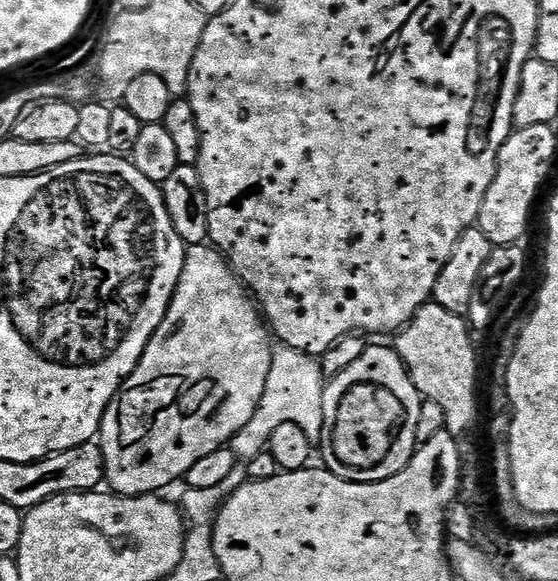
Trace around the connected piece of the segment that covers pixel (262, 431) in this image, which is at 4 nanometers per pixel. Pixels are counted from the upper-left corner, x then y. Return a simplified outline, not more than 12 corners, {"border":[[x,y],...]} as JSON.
{"border":[[276,345],[245,431],[268,447],[281,424],[323,436],[320,359]]}

